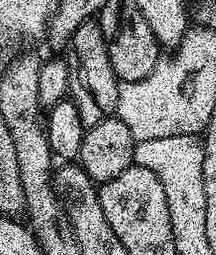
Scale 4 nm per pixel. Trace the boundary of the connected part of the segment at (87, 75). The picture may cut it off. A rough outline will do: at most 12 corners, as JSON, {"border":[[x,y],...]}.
{"border":[[97,19],[70,35],[68,98],[88,129],[115,115],[120,81]]}

